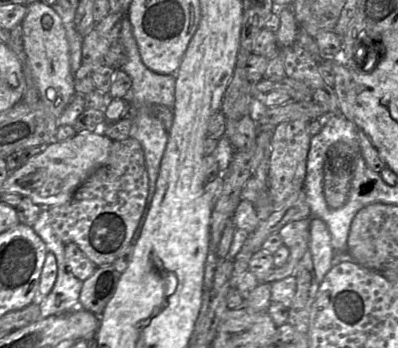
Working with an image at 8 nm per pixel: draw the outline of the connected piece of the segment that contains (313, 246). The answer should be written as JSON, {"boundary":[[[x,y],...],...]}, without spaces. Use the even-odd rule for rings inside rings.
{"boundary":[[[311,217],[309,250],[316,279],[321,283],[327,272],[333,267],[333,258],[337,253],[331,245],[331,235],[327,224],[317,217]]]}

